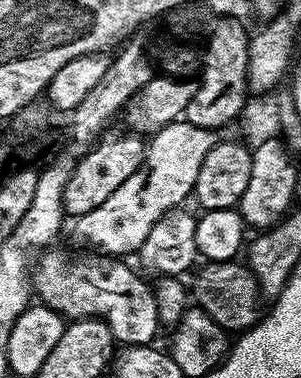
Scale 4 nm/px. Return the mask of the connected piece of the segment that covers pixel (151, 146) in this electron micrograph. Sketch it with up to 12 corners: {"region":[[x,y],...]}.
{"region":[[169,123],[141,168],[78,237],[109,257],[140,252],[163,213],[193,195],[210,128]]}

